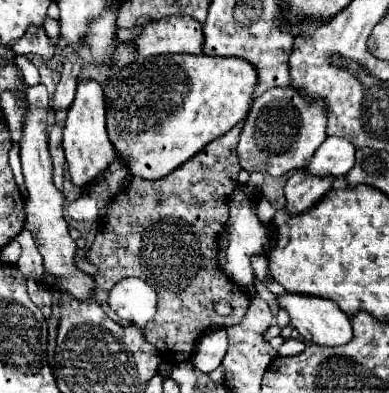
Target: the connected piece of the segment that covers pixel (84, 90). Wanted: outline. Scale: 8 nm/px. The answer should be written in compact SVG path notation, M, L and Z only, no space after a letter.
M93 79L79 81L75 101L69 107L65 129L63 129L63 149L65 149L71 181L79 187L99 177L115 157L115 147L111 147L111 139L107 135L107 107L105 107L105 93L101 83Z

